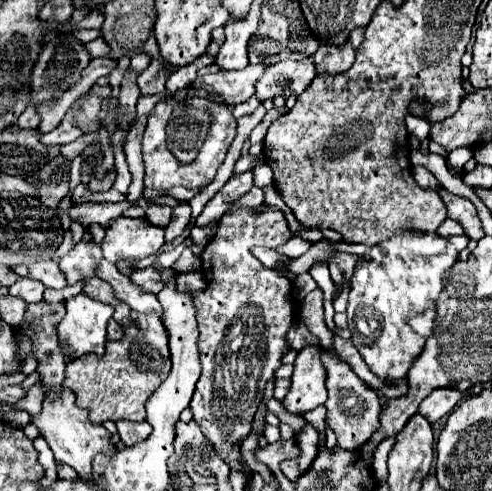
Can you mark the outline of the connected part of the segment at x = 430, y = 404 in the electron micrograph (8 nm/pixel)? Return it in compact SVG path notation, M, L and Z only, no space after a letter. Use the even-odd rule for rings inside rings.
M435 389L425 401L419 405L419 415L423 415L429 423L439 421L443 415L451 413L453 407L463 399L463 393L457 393L453 389Z

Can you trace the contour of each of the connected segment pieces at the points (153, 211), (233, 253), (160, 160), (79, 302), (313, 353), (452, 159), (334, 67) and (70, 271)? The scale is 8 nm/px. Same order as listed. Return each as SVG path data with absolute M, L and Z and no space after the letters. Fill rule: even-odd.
M151 203L147 209L145 209L145 217L157 225L157 227L165 227L171 219L171 207L167 205L157 205L157 203Z
M269 207L269 211L255 215L253 209L233 209L231 213L221 217L215 237L207 243L201 253L203 259L203 277L207 281L207 289L203 293L195 293L195 309L199 321L199 351L201 351L201 377L197 381L195 395L191 399L193 419L201 427L201 433L213 445L217 455L233 469L233 471L249 471L247 463L241 455L239 441L251 433L251 423L257 413L257 407L263 399L265 383L273 377L275 369L281 365L283 353L287 353L285 333L295 319L293 309L293 285L287 283L283 275L277 271L263 267L253 255L253 247L277 247L291 239L291 231L287 227L285 213L277 207Z
M193 99L193 105L197 105L199 109L209 109L209 113L213 115L213 127L209 131L209 137L205 139L201 151L199 151L199 157L193 161L193 165L177 165L177 159L169 153L167 149L167 133L165 133L165 127L167 127L167 121L169 121L169 113L173 111L173 101L159 101L157 107L149 113L149 123L147 123L147 129L145 129L145 135L143 135L143 161L145 161L145 187L151 187L151 189L159 189L159 191L167 191L169 187L173 185L181 185L181 187L187 187L187 189L203 189L207 187L219 165L223 163L225 159L225 153L231 145L231 141L235 139L235 117L231 113L229 107L225 105L213 105L211 101L207 99Z
M79 293L77 297L65 301L67 305L67 315L55 325L57 329L57 337L59 337L59 347L63 349L67 359L77 359L83 357L87 353L95 353L101 355L105 351L105 341L107 341L107 321L113 315L113 307L93 301L91 297L85 297L85 293Z
M305 347L295 363L291 375L291 389L281 401L283 407L293 415L305 415L325 403L325 369L321 369L321 349Z
M460 147L453 150L446 159L449 171L454 175L461 176L460 171L473 156L474 150L471 147Z
M345 43L341 47L319 47L313 55L313 63L317 69L317 75L339 75L351 69L355 61L355 49L351 43Z
M79 241L61 261L59 269L63 271L67 285L79 283L83 277L93 277L93 261L101 259L101 247L91 241Z

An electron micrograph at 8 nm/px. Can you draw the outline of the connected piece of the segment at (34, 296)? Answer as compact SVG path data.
M19 279L15 285L9 287L9 295L23 299L25 303L39 303L43 299L43 291L45 285L41 285L41 281L33 281L33 279Z

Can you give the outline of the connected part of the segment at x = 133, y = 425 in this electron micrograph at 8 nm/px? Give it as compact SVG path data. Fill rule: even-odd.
M117 421L117 429L119 429L119 437L121 443L125 447L137 445L141 439L147 439L149 433L152 432L152 427L147 421L132 422L132 421Z

